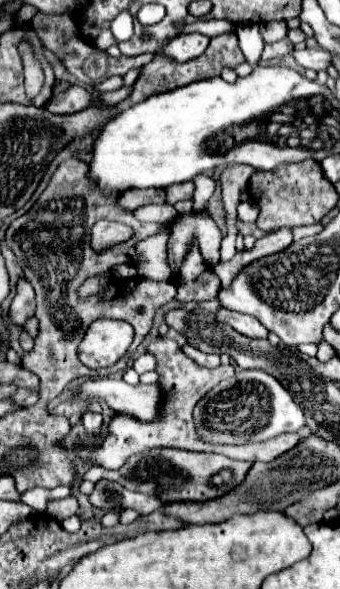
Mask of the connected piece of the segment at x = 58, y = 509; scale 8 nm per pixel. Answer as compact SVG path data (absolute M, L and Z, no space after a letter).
M74 497L52 501L52 503L48 503L48 509L46 509L46 513L50 517L54 517L56 521L64 521L64 519L76 515L76 511L78 511L78 501Z

